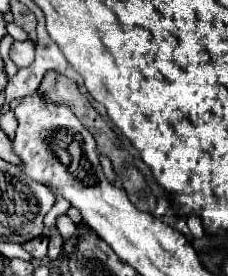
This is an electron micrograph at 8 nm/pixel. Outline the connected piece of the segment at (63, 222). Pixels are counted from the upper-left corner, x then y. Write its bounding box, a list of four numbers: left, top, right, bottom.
[58,216,76,242]

